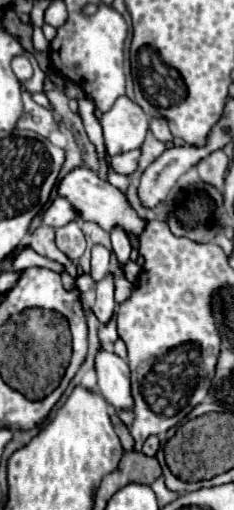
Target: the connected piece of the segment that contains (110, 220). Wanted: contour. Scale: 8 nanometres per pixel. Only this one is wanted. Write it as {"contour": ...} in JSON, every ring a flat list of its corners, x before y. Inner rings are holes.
{"contour":[[76,167,74,171,70,171,58,185,58,195,68,199,74,207,74,211,78,211,78,219,80,221,92,221,98,223,102,229,112,231,114,225,122,225,126,229,126,233,130,235,132,245,138,243,138,235,144,229,144,221,136,215,136,211,130,207,130,203,126,201,126,197,112,187,108,181,102,181,96,173,92,173,86,167]]}

